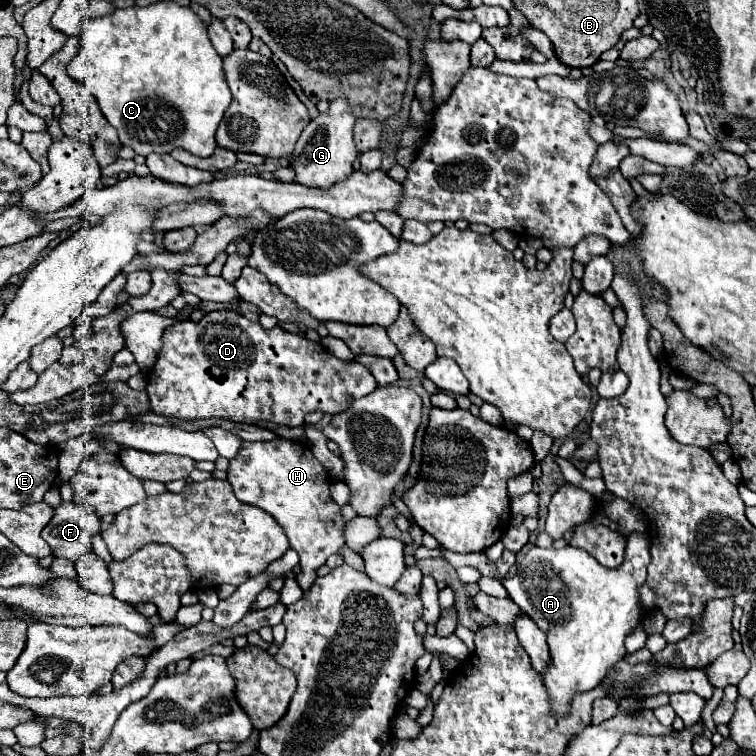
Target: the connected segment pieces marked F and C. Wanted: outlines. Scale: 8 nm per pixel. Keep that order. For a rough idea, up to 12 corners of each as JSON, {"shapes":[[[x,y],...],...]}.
{"shapes":[[[62,501],[42,537],[56,557],[92,551],[100,517],[92,505]],[[190,7],[84,21],[68,75],[124,147],[214,153],[232,97]]]}

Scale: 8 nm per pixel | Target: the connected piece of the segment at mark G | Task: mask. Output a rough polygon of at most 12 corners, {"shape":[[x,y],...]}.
{"shape":[[332,101],[292,151],[294,181],[330,189],[354,171],[356,117]]}

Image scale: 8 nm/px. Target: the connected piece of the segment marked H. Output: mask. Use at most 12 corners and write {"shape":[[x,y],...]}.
{"shape":[[242,443],[228,483],[300,555],[304,595],[344,545],[306,443]]}

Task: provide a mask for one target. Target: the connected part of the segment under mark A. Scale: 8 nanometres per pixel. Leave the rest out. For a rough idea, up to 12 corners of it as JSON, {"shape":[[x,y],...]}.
{"shape":[[646,535],[616,569],[532,547],[508,597],[548,635],[556,715],[642,619]]}

